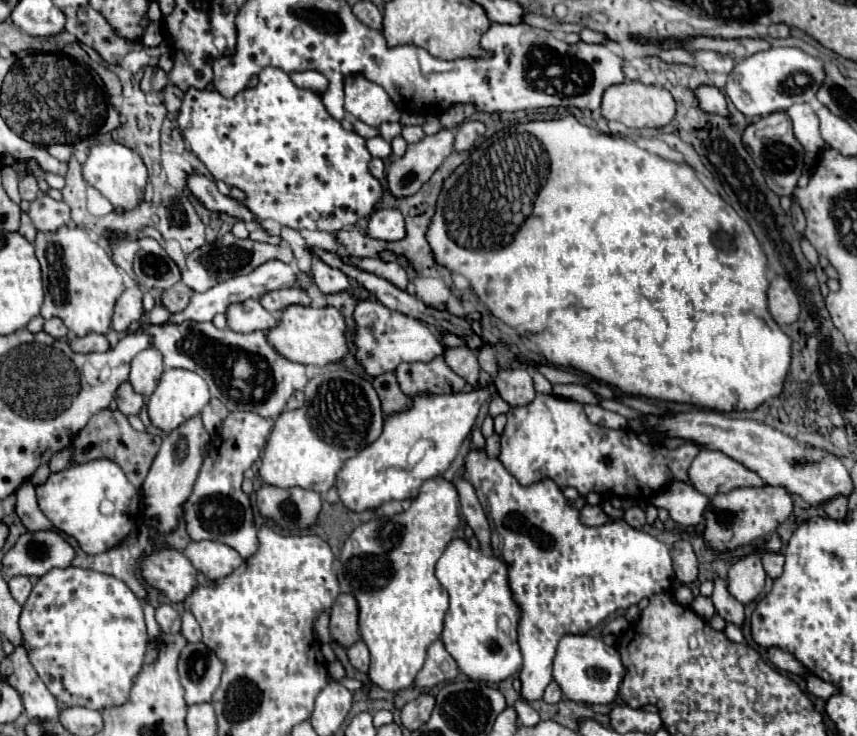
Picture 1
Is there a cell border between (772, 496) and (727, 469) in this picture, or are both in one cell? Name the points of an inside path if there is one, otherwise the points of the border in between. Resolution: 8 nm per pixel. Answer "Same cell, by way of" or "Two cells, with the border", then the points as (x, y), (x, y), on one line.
Two cells, with the border (710, 496), (716, 494), (727, 494), (729, 493), (729, 491), (733, 491), (733, 489), (738, 488), (762, 487), (766, 484)

